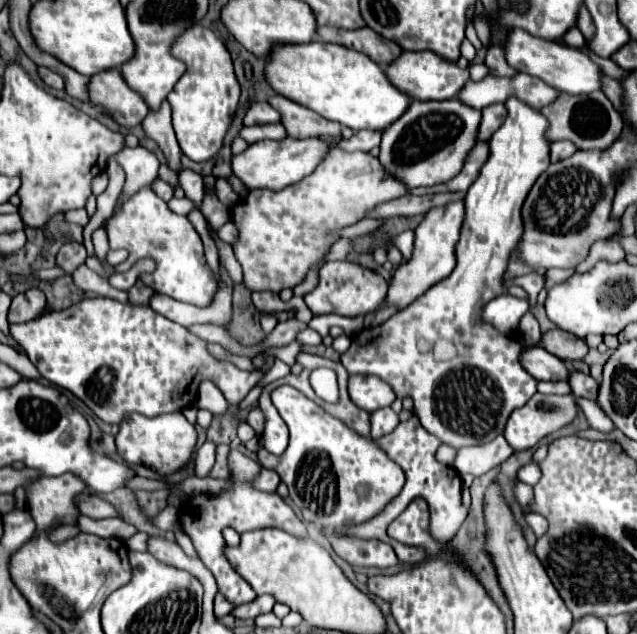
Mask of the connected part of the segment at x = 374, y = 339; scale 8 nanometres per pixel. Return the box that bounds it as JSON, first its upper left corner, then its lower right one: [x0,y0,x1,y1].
[340,97,550,449]

